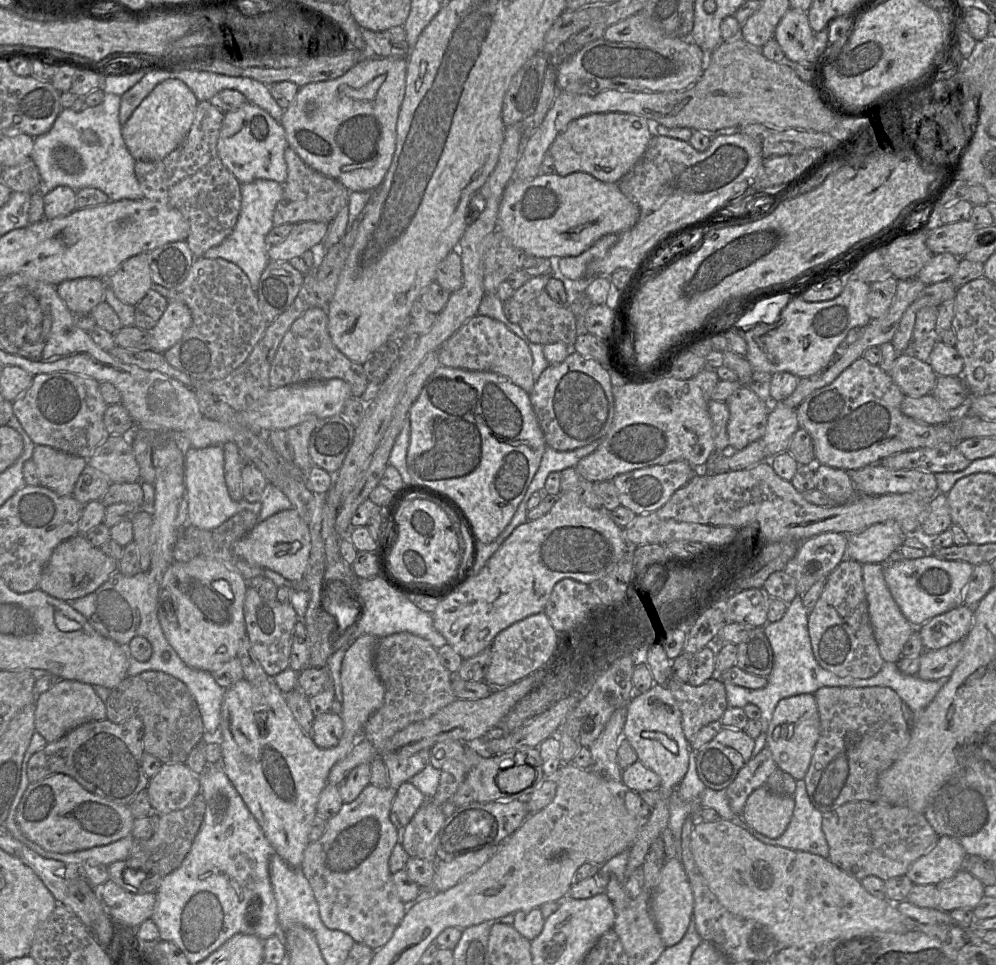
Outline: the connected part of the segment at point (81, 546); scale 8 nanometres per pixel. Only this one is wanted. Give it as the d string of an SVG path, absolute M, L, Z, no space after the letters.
M77 534L61 542L52 552L42 571L38 589L48 595L69 602L94 592L117 571L118 561L105 555L99 548L91 545L84 534Z

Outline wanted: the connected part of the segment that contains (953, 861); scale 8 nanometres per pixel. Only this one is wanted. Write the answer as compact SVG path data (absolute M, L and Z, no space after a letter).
M939 837L926 854L911 864L905 876L915 885L937 885L962 870L966 855L956 839Z

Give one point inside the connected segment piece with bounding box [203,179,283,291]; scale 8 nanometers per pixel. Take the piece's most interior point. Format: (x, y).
(245, 246)

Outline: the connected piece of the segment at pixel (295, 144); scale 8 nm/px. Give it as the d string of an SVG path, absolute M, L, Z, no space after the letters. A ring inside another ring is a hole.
M376 56L360 61L341 77L332 80L308 83L300 87L295 97L295 100L290 105L290 107L284 111L283 117L281 119L281 125L283 126L286 132L289 147L291 147L309 167L325 176L328 176L341 182L344 186L348 188L350 192L371 192L376 190L384 180L392 163L393 156L396 150L397 121L400 112L400 107L404 100L404 94L406 91L406 75L406 58L382 58ZM378 76L385 76L385 80L377 91L373 91L373 89L371 88L371 84L373 83L374 79ZM309 101L316 101L318 103L317 114L314 117L309 117L306 113L306 104Z

